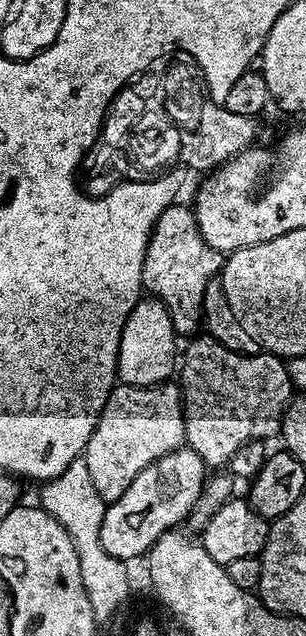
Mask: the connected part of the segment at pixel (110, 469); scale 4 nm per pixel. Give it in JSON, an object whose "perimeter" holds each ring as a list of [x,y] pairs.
{"perimeter":[[[115,383],[84,453],[90,485],[107,506],[119,500],[124,490],[135,487],[139,474],[166,458],[162,456],[168,455],[173,448],[183,447],[186,435],[182,398],[179,385],[172,383],[146,388]]]}

